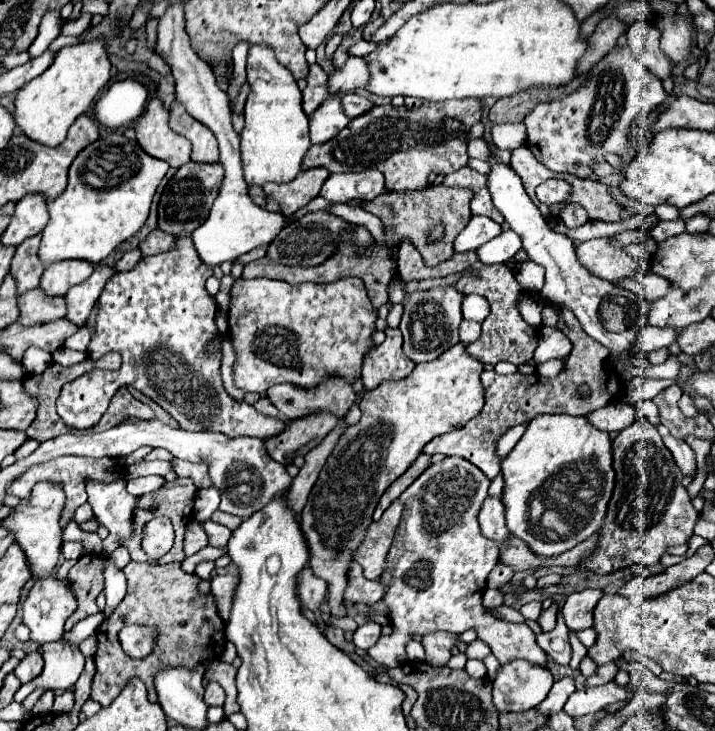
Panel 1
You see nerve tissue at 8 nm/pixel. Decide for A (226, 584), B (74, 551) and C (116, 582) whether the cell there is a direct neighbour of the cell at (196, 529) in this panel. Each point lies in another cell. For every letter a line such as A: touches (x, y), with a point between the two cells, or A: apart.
A: apart
B: apart
C: apart

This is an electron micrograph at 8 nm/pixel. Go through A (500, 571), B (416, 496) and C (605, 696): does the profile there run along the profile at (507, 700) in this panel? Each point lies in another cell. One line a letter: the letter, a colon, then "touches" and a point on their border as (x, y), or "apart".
A: apart
B: touches (525, 660)
C: apart

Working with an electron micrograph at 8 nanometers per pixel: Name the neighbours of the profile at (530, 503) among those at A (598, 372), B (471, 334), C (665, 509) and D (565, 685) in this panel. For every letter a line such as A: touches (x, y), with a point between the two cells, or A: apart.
A: touches (556, 414)
B: apart
C: touches (613, 486)
D: apart

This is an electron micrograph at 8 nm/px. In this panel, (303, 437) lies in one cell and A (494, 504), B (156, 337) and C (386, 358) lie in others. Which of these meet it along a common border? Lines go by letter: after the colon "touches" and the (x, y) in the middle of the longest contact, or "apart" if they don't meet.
A: apart
B: touches (277, 434)
C: apart

